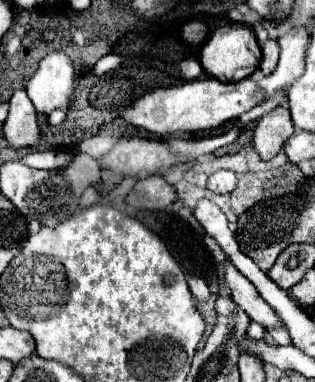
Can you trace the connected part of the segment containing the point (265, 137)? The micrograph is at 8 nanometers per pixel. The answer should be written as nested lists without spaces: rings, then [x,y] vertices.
[[[278,106],[258,120],[252,140],[254,150],[262,156],[262,160],[272,160],[292,134],[294,124],[290,118],[290,110],[286,106]]]

